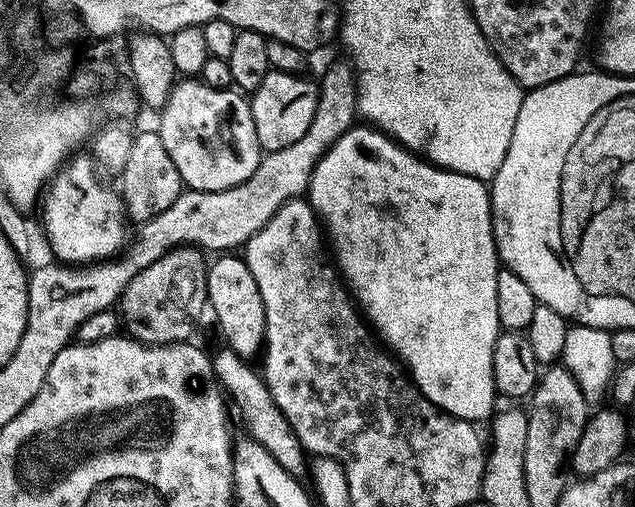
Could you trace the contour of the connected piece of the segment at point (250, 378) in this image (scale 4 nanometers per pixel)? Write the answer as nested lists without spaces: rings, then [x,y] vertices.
[[[229,346],[223,347],[223,352],[213,353],[212,363],[214,376],[218,379],[223,393],[232,401],[233,407],[234,404],[238,407],[238,412],[250,431],[247,432],[249,439],[264,446],[264,450],[268,450],[268,454],[272,454],[272,458],[276,458],[276,462],[280,462],[280,466],[284,466],[284,470],[288,470],[290,476],[305,477],[308,472],[308,453],[296,438],[288,418],[284,418],[280,406],[276,406],[259,369],[257,372],[250,365],[253,363],[249,359],[238,356]]]

